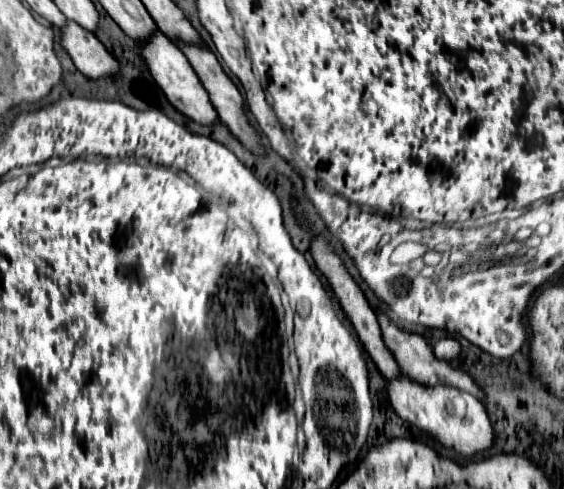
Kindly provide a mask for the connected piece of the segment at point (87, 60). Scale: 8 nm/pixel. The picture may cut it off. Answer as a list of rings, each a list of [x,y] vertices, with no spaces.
[[[71,21],[67,29],[57,31],[65,51],[71,55],[73,63],[83,75],[91,79],[101,79],[119,73],[121,63],[105,49],[105,45],[91,31],[83,29],[81,25],[75,25],[75,21]]]

